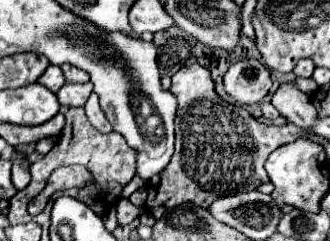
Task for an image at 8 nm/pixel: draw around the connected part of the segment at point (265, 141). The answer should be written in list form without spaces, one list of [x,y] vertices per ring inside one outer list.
[[[199,64],[183,66],[171,78],[169,90],[179,100],[175,120],[175,154],[169,166],[145,184],[145,208],[155,220],[163,216],[165,208],[173,208],[183,202],[209,208],[221,196],[257,190],[259,184],[269,182],[263,168],[267,156],[283,142],[293,142],[305,136],[303,130],[291,122],[281,126],[257,122],[245,108],[225,102],[215,92],[209,70]]]

